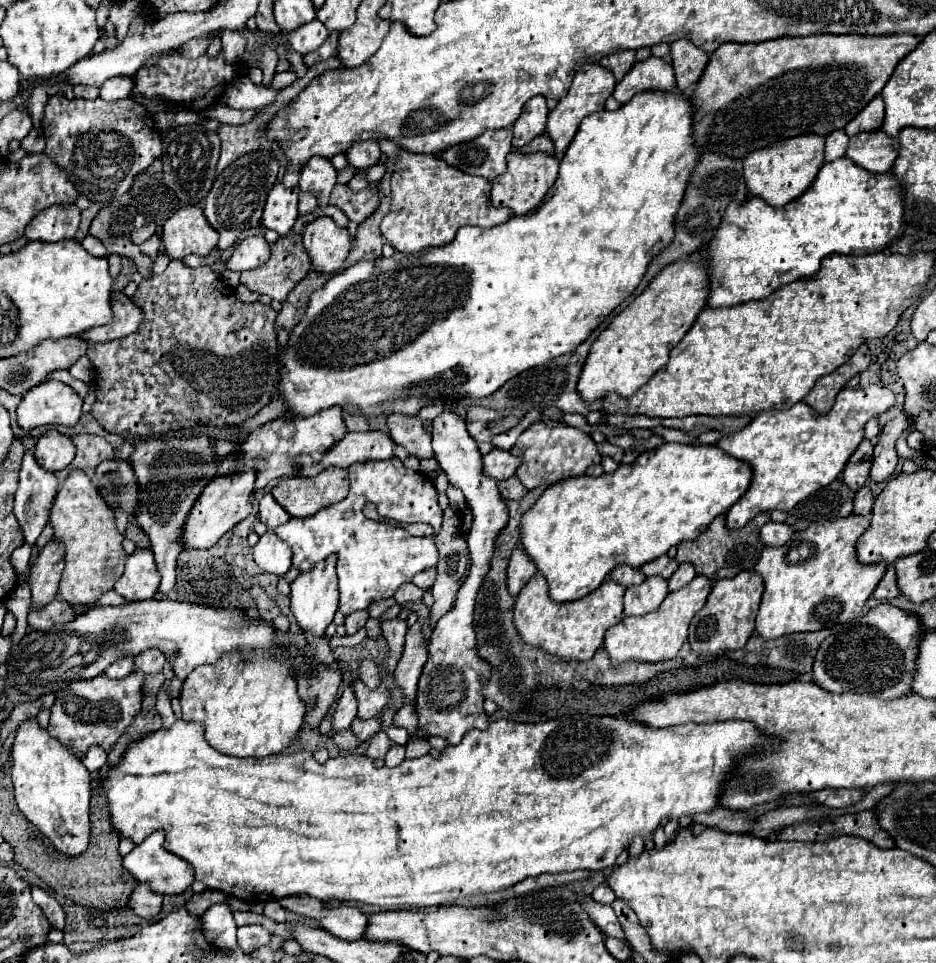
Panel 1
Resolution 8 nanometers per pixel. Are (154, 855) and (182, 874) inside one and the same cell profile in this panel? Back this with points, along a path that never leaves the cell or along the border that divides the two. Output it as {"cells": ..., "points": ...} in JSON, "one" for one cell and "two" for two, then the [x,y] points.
{"cells":"one","points":[[168,863]]}

